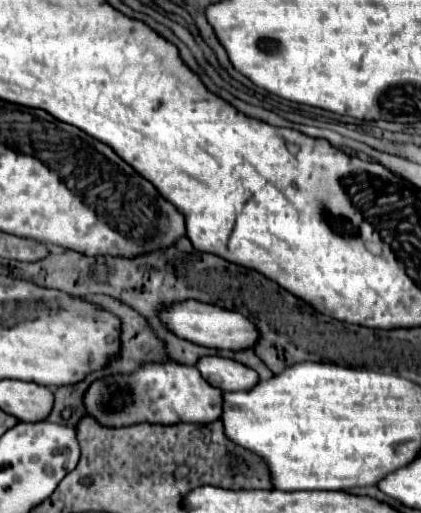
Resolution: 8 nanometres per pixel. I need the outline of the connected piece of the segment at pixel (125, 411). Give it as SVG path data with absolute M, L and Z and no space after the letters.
M145 362L129 374L111 374L97 378L83 396L85 414L101 426L121 428L139 422L179 424L179 422L213 422L221 416L221 392L207 384L195 366L167 362Z

